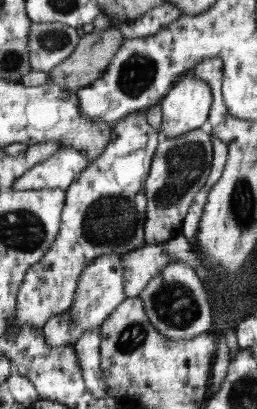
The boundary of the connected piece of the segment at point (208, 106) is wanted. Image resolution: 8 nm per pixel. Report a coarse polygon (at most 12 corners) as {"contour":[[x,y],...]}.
{"contour":[[181,78],[161,100],[161,137],[207,127],[212,87]]}

